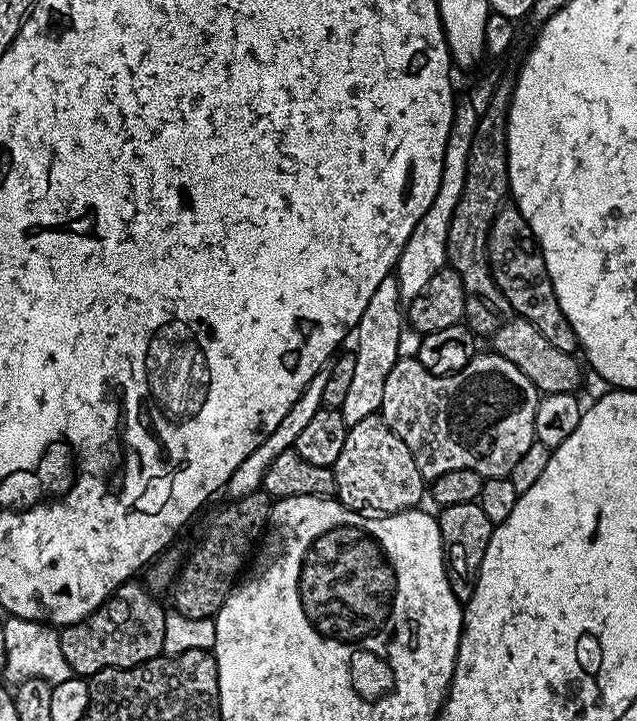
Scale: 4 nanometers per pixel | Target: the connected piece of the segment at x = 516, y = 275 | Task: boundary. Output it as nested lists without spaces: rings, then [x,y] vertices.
[[[514,206],[501,207],[488,231],[488,265],[492,271],[492,280],[496,289],[510,302],[513,313],[521,320],[528,320],[558,350],[575,353],[578,345],[574,326],[566,322],[562,306],[554,294],[554,286],[548,277],[544,255],[532,237],[526,218]]]

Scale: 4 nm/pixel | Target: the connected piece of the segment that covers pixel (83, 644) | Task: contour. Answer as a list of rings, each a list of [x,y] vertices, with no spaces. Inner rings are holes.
[[[133,578],[113,592],[105,604],[98,606],[98,610],[89,612],[84,620],[63,625],[59,629],[60,645],[62,654],[66,654],[66,662],[70,662],[73,673],[81,678],[90,678],[107,668],[133,668],[161,655],[165,637],[166,608],[156,600],[159,599],[139,579]]]

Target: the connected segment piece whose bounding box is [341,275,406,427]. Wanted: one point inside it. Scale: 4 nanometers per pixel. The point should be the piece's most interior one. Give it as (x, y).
(377, 333)

